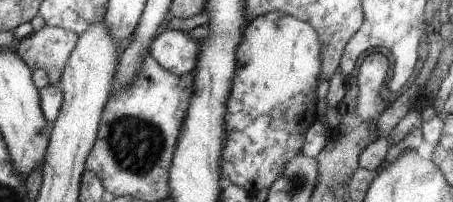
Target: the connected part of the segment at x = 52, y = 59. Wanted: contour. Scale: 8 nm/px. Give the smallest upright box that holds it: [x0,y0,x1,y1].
[16,26,79,83]

